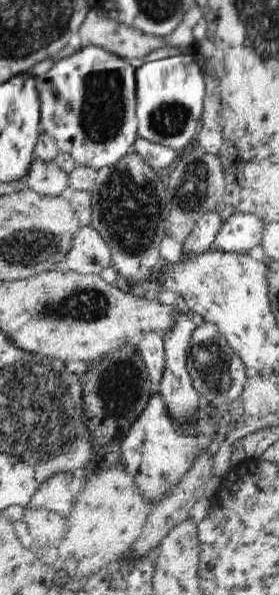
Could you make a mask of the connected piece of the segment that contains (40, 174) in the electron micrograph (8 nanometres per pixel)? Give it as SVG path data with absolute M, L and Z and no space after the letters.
M34 160L25 181L25 187L49 196L68 194L68 186L68 173L57 160Z

